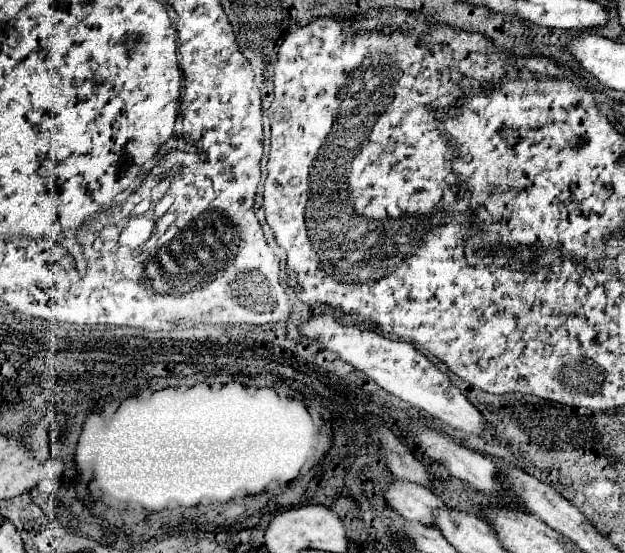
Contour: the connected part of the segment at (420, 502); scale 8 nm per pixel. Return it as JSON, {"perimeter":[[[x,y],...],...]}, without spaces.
{"perimeter":[[[392,481],[386,485],[384,493],[388,505],[396,509],[408,521],[418,521],[426,527],[436,527],[436,515],[448,505],[438,499],[430,489],[408,483],[408,481]]]}

